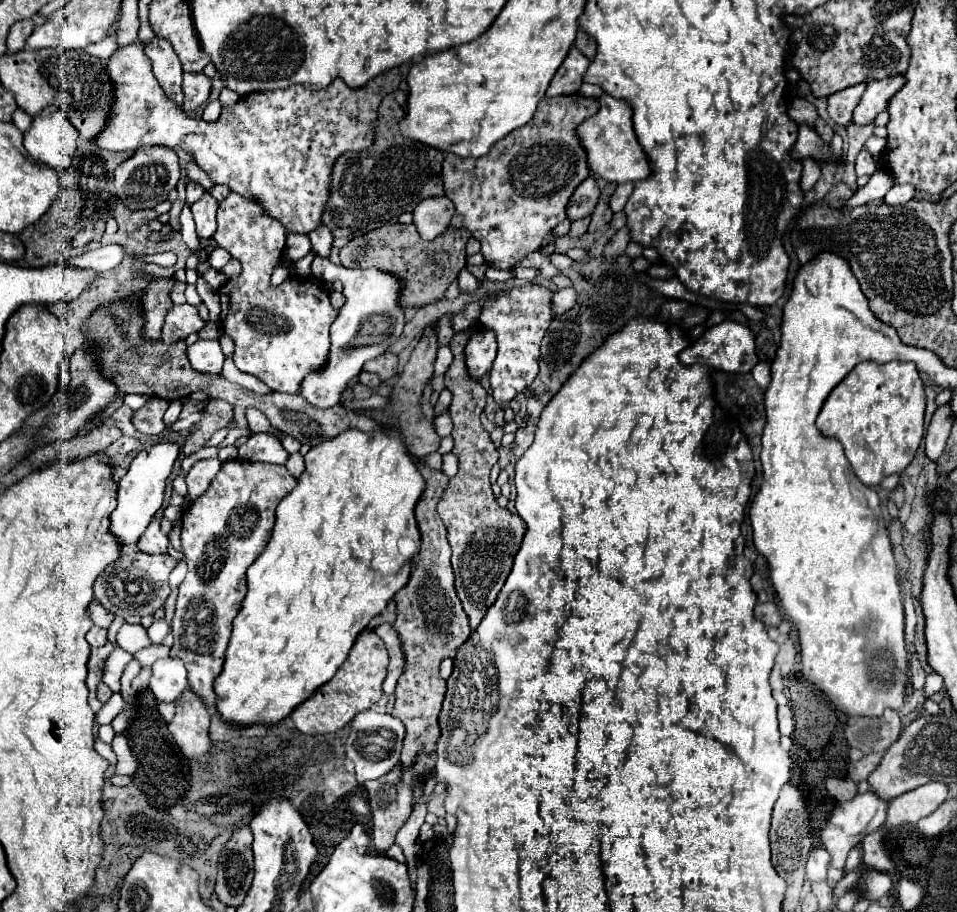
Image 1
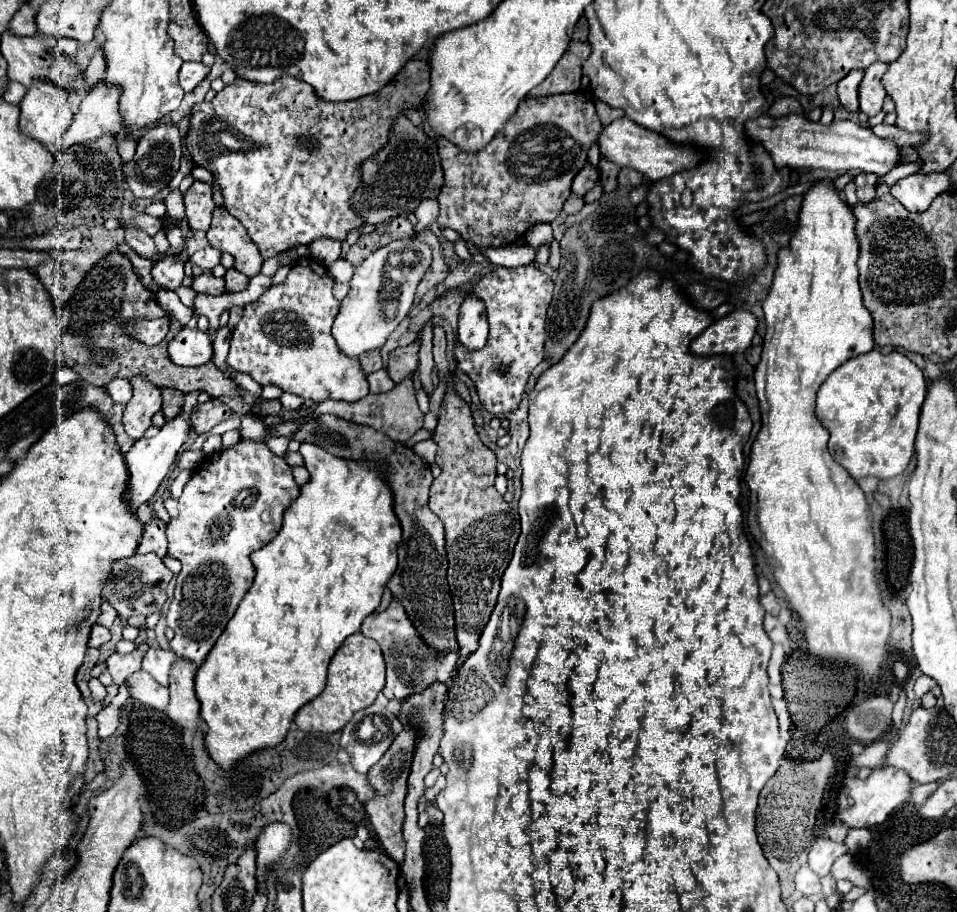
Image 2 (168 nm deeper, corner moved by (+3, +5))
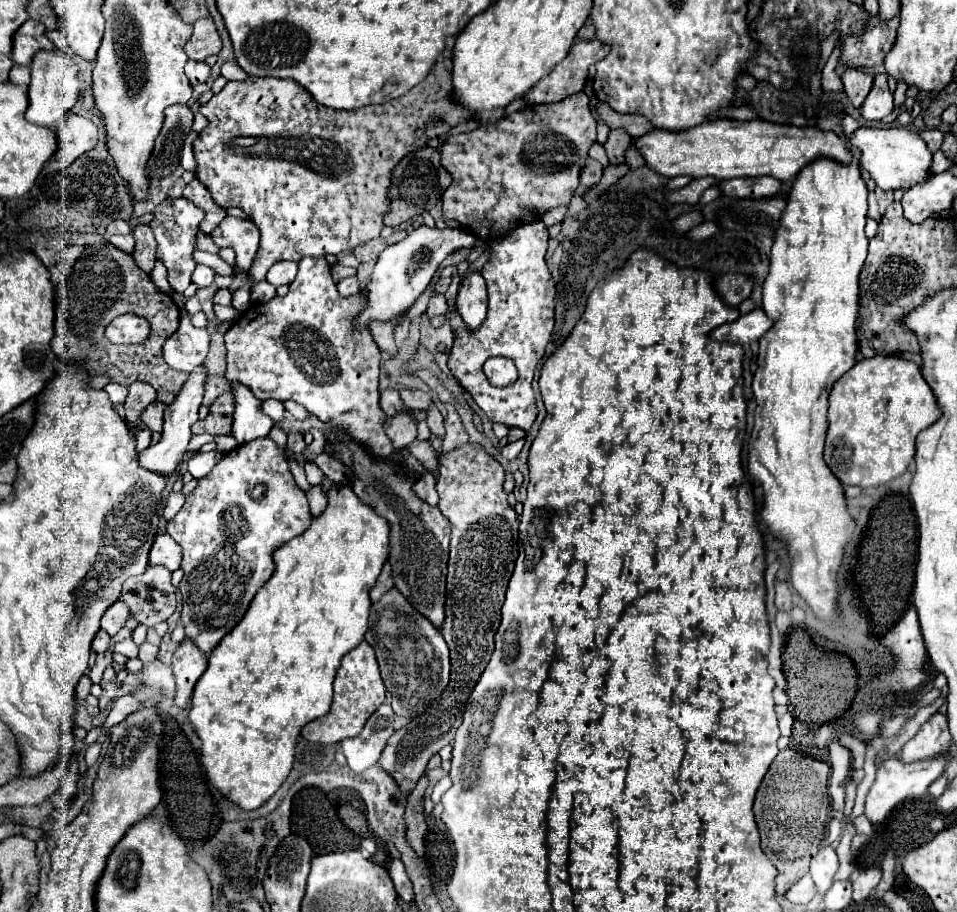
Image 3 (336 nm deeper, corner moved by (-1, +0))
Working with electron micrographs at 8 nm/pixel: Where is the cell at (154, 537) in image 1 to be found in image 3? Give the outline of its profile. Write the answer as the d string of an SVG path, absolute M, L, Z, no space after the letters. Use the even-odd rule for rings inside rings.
M158 534L148 558L150 558L150 564L162 564L174 572L180 568L182 552L180 552L180 546L168 534Z

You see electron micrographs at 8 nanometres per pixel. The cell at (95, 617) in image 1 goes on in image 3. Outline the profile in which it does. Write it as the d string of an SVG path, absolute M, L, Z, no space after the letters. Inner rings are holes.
M116 600L106 612L104 612L104 618L102 618L102 628L110 634L110 636L116 636L120 632L120 628L124 626L128 618L128 608L122 600Z

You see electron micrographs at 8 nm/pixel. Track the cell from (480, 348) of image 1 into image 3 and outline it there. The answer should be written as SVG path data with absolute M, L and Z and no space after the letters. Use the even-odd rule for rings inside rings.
M470 274L462 280L458 290L456 308L462 320L468 324L470 330L478 330L488 314L488 298L486 298L486 284L480 274Z

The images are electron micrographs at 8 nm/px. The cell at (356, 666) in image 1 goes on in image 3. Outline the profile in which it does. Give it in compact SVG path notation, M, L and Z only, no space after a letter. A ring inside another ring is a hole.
M360 642L340 660L340 668L334 678L334 702L330 712L324 714L322 718L308 722L302 728L302 738L318 744L334 744L334 742L342 742L344 738L352 738L360 734L370 714L384 702L384 698L386 698L386 688L380 678L374 648L368 642Z

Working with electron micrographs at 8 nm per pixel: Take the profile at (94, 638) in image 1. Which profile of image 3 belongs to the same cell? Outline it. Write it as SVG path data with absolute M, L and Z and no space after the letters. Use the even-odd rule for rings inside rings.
M98 630L96 638L92 640L92 650L100 654L100 652L106 652L108 646L110 646L110 636L104 630Z

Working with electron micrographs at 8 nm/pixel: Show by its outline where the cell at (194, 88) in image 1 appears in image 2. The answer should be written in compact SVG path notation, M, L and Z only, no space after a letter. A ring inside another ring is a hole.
M184 63L182 69L180 69L180 85L182 85L182 89L186 93L192 91L208 73L210 73L210 67L206 67L204 63Z

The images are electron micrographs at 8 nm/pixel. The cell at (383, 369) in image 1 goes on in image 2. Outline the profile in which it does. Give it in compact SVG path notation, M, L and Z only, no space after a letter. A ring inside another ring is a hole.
M418 341L410 347L396 347L390 353L388 375L394 383L400 383L404 377L414 375L418 367Z

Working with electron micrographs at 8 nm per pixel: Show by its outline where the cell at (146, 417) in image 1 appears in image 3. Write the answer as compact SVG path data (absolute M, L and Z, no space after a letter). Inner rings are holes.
M134 382L132 386L128 386L128 390L130 394L124 404L126 422L136 430L142 424L142 412L156 400L156 390L152 390L152 386L148 386L146 382Z

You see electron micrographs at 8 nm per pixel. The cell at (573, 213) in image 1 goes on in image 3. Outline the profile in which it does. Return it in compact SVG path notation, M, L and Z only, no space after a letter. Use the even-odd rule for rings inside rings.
M588 158L584 170L580 172L580 186L582 188L590 188L590 186L598 184L600 178L602 178L602 166L596 160L590 160Z

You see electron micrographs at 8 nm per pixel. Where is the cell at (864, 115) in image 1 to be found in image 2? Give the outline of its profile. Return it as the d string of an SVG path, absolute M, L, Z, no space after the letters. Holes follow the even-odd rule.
M876 63L866 69L866 75L860 83L860 111L866 113L868 117L874 117L882 111L886 91L880 83L880 77L886 71L886 63Z

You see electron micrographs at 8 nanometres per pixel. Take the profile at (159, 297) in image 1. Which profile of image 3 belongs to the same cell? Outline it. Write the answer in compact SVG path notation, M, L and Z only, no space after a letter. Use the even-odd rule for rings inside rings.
M168 198L154 210L154 220L150 222L150 228L158 242L156 256L160 260L164 260L164 266L168 268L168 282L170 282L172 290L176 290L180 294L188 288L192 272L196 268L196 262L192 260L192 250L196 248L194 236L198 232L198 224L202 218L204 218L204 210L196 208L190 200L186 200L186 198L170 200Z

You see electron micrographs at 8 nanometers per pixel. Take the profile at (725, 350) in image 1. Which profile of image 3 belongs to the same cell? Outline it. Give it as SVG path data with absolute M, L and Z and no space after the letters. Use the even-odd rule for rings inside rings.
M752 310L744 316L740 316L738 320L722 324L720 328L712 330L710 338L718 340L718 342L748 346L748 344L756 342L760 336L764 336L770 328L772 328L772 320L766 316L766 312Z

